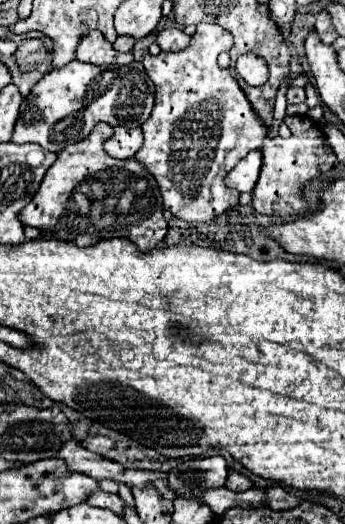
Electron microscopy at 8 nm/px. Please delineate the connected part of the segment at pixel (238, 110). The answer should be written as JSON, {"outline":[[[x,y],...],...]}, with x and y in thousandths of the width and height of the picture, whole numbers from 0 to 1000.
{"outline":[[[577,44],[548,94],[525,101],[467,97],[449,109],[426,101],[414,109],[414,128],[438,147],[438,155],[449,158],[455,174],[443,216],[409,239],[420,269],[414,281],[391,292],[391,303],[443,330],[467,361],[478,399],[530,422],[606,426],[693,387],[693,365],[664,361],[646,349],[646,342],[699,300],[710,300],[733,284],[757,284],[757,273],[780,250],[751,216],[728,208],[728,193],[716,193],[693,158],[670,147],[664,135],[646,135],[629,124],[635,97],[658,97],[670,94],[670,86],[675,86],[670,63],[646,59],[623,44]]]}

